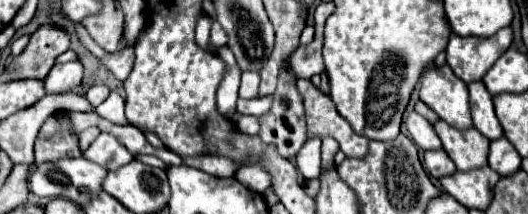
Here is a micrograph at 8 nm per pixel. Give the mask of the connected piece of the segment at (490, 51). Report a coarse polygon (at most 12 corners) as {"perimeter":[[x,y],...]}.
{"perimeter":[[512,28],[490,38],[450,34],[446,56],[466,84],[482,80],[512,44]]}

